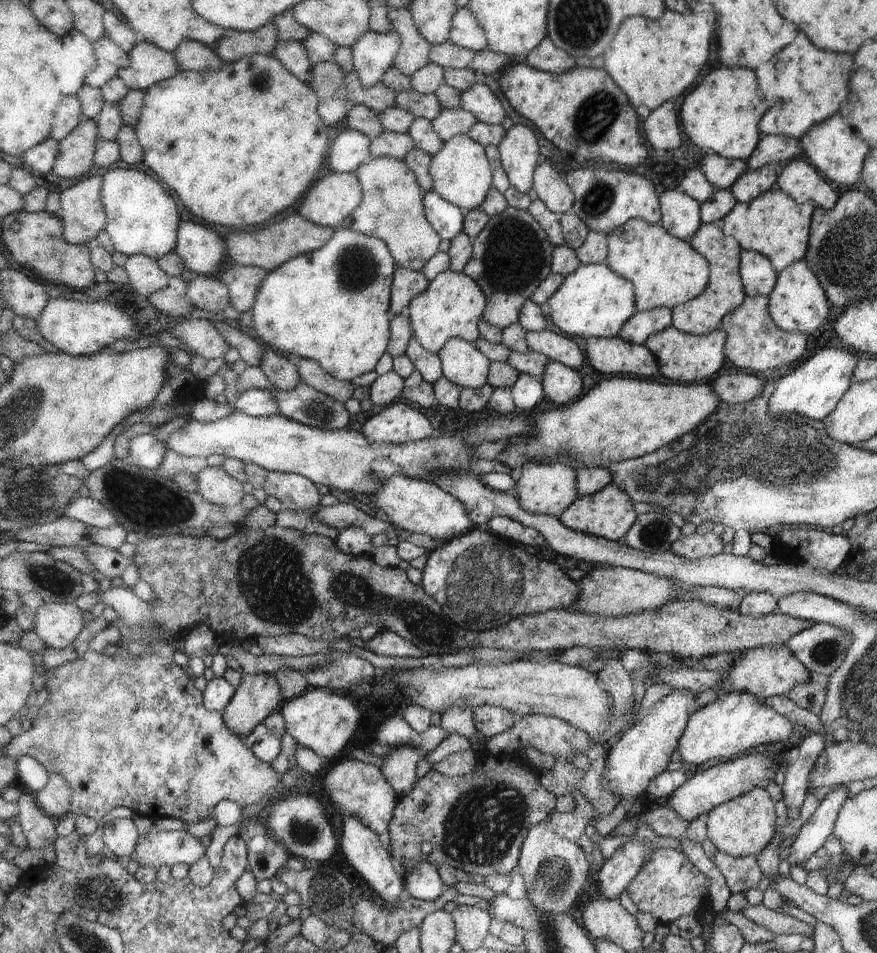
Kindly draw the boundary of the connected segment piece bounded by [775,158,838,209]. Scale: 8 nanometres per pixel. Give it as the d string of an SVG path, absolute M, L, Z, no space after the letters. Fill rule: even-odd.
M792 159L777 176L775 188L795 201L813 201L817 207L831 209L838 202L838 192L804 159Z

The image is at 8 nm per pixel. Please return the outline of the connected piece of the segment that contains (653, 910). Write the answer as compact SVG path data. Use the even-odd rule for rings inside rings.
M656 846L654 848L650 859L627 886L630 900L636 904L640 912L650 912L658 923L669 925L680 917L690 917L690 914L696 917L698 910L702 910L704 892L708 892L710 878L702 874L680 849Z

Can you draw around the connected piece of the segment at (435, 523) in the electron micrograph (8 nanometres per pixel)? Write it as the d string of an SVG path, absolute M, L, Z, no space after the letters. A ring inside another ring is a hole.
M392 475L379 488L375 496L378 510L382 510L388 516L388 520L399 530L426 534L426 536L433 536L436 540L447 541L467 533L474 523L466 506L458 498L424 479Z

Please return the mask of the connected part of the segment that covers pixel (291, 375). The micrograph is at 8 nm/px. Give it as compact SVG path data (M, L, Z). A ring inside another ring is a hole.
M264 348L259 367L276 389L288 390L302 383L294 359L271 349Z

